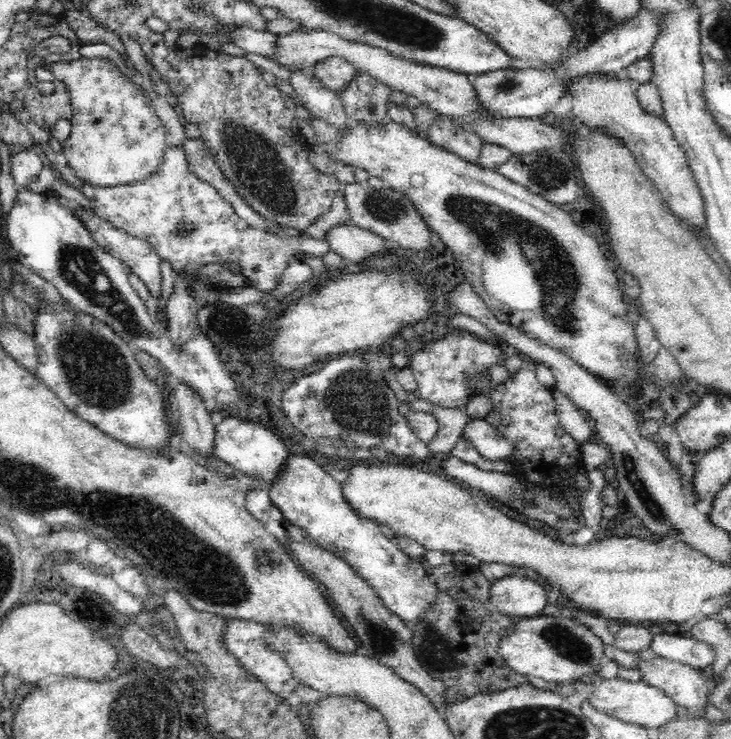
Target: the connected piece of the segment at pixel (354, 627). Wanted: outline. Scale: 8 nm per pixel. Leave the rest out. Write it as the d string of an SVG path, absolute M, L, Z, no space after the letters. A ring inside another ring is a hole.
M287 532L286 537L288 537L287 548L291 550L294 558L298 559L298 564L306 572L313 574L315 580L322 582L327 593L330 594L331 602L337 606L343 620L355 634L359 647L357 653L370 655L377 658L378 662L384 666L389 666L400 678L418 687L418 690L421 690L429 698L437 710L443 713L451 702L446 701L446 697L444 697L444 683L430 676L419 663L413 649L413 631L406 627L398 615L382 604L378 593L374 592L366 580L358 576L342 557L332 551L322 549L318 544L312 546L310 542L296 542Z

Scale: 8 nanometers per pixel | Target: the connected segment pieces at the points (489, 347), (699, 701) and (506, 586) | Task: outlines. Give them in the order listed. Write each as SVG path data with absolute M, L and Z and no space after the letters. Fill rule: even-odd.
M462 329L446 334L440 340L423 341L421 344L424 347L409 356L406 366L412 370L420 398L441 408L466 408L471 401L471 387L466 385L466 378L474 378L478 370L488 370L498 362L506 362L510 355L506 347L492 345L488 340L479 339Z
M642 652L644 656L638 656L638 668L644 674L642 680L649 682L650 686L658 687L665 691L677 706L685 708L685 716L687 718L704 718L704 706L709 704L708 693L711 691L711 682L703 675L700 676L698 669L688 666L685 663L674 662L669 658L656 658L656 656L648 656L648 652Z
M507 575L491 582L490 602L507 616L532 618L543 614L548 587L532 575Z

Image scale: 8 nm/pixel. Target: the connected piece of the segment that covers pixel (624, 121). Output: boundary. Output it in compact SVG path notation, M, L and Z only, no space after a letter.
M600 73L576 77L565 88L572 96L572 110L584 126L605 130L629 147L642 172L656 185L674 216L688 228L704 228L704 201L687 156L662 117L648 114L632 92L631 79L607 79Z

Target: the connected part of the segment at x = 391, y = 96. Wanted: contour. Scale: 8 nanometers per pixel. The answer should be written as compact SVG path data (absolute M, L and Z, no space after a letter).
M359 71L350 80L348 86L336 92L336 95L340 97L350 120L365 122L366 126L376 122L387 122L386 110L390 102L410 109L422 104L413 94L404 94L395 88L386 86L377 78Z

